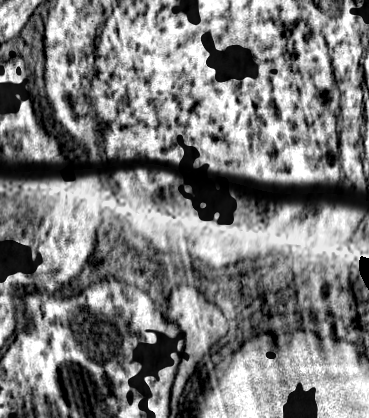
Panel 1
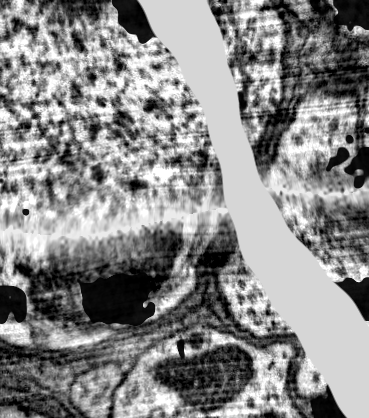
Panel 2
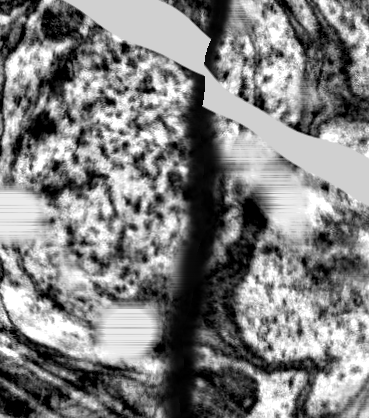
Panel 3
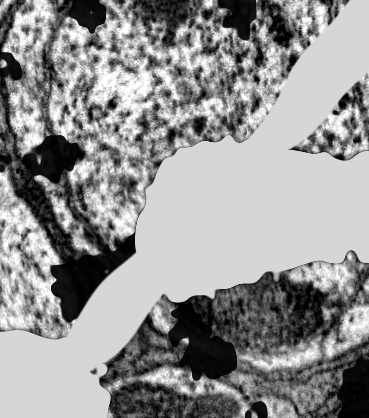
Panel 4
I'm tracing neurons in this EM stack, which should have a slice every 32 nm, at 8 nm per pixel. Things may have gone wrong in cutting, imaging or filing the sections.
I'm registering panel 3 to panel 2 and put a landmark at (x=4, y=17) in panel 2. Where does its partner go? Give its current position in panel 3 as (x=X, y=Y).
(x=101, y=44)

